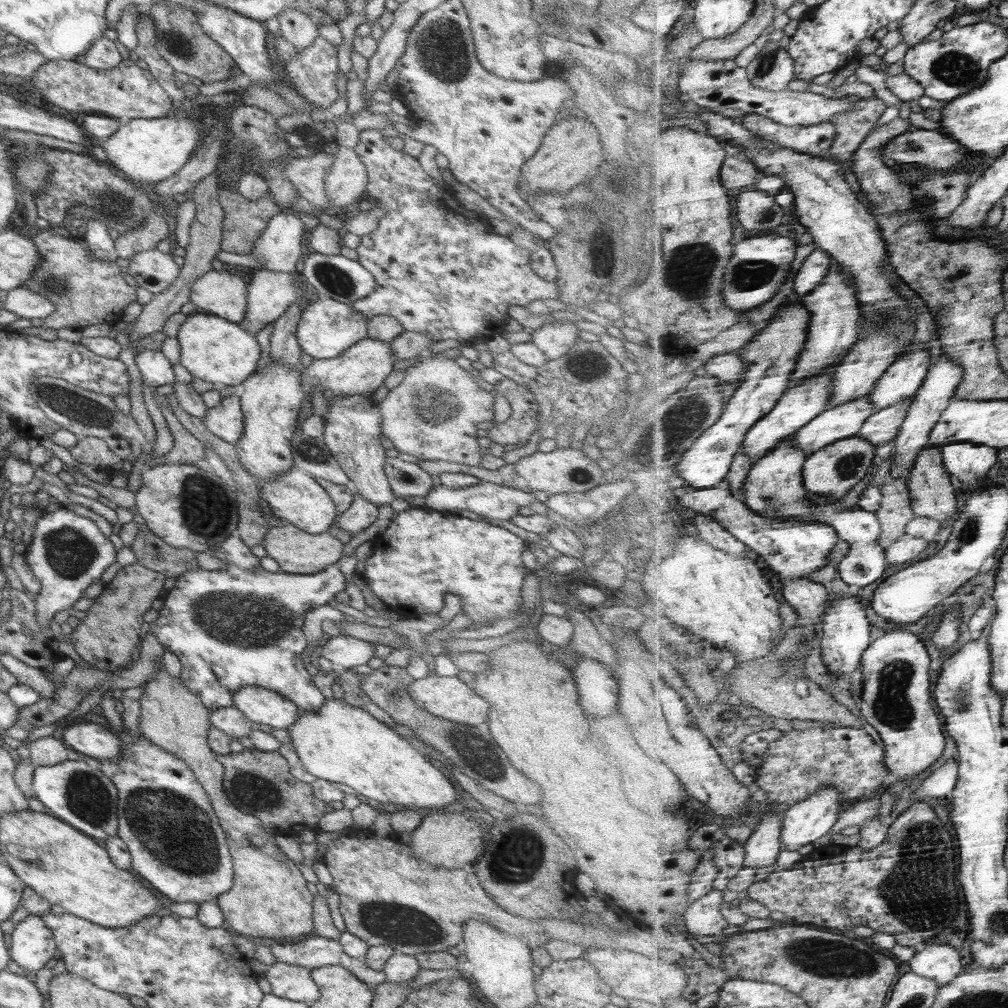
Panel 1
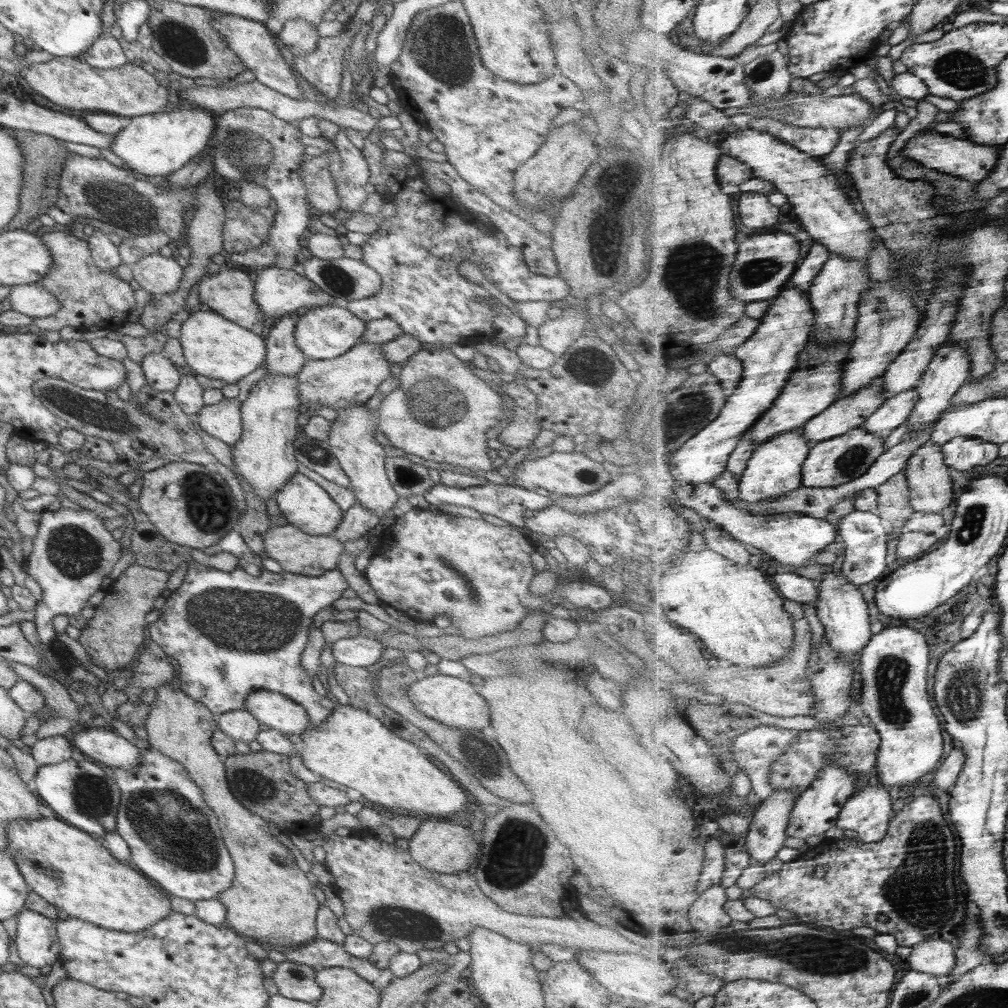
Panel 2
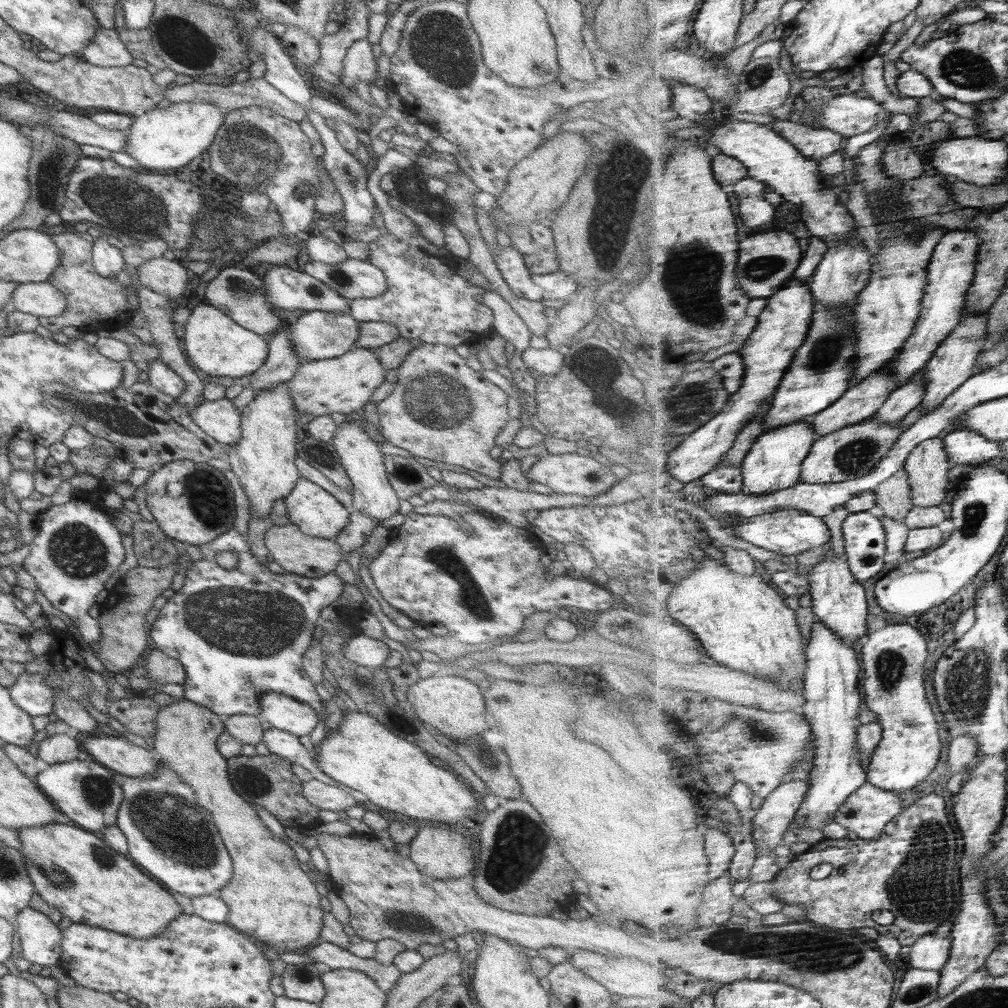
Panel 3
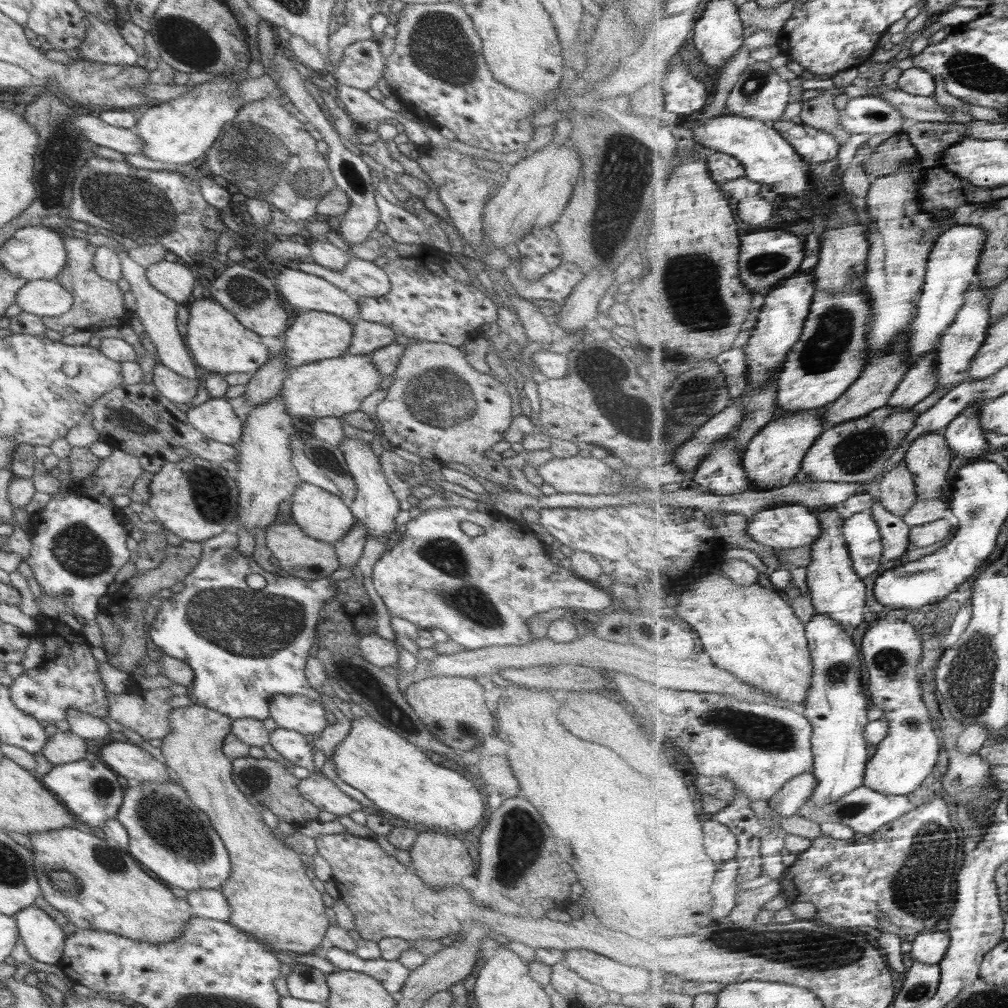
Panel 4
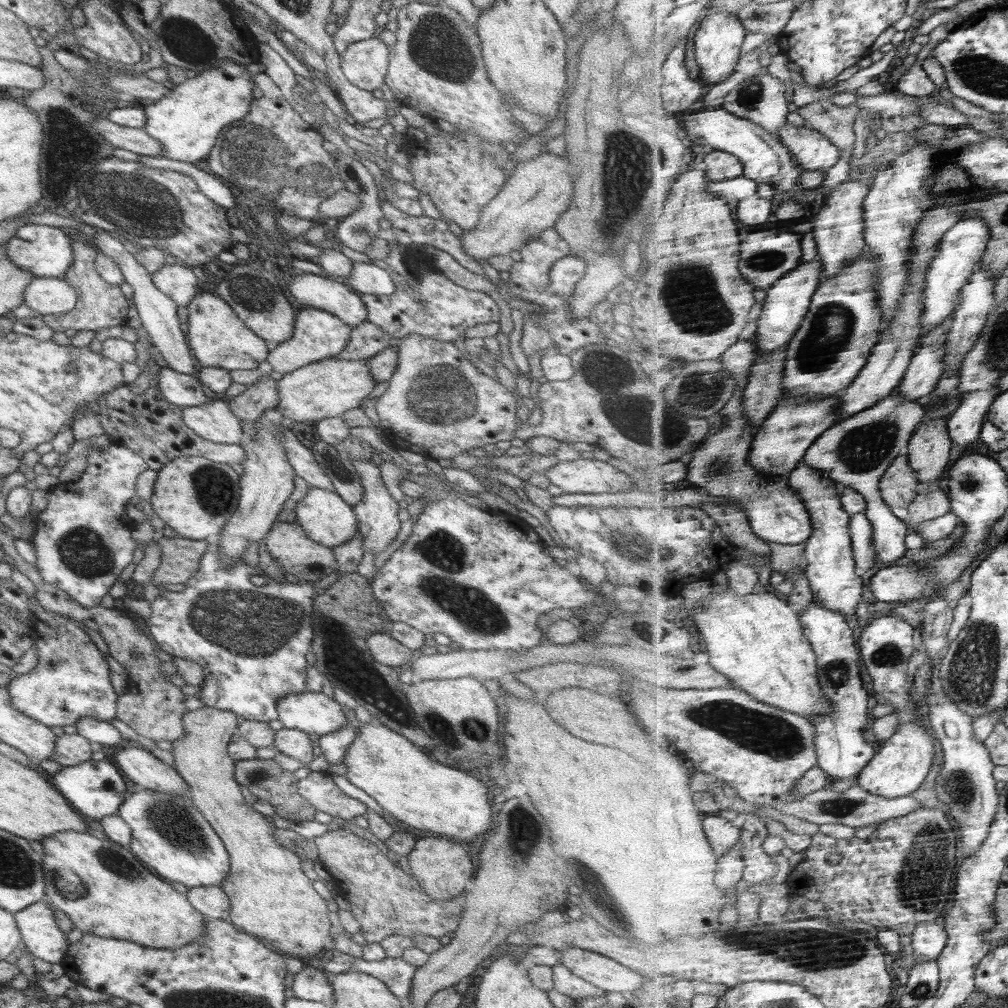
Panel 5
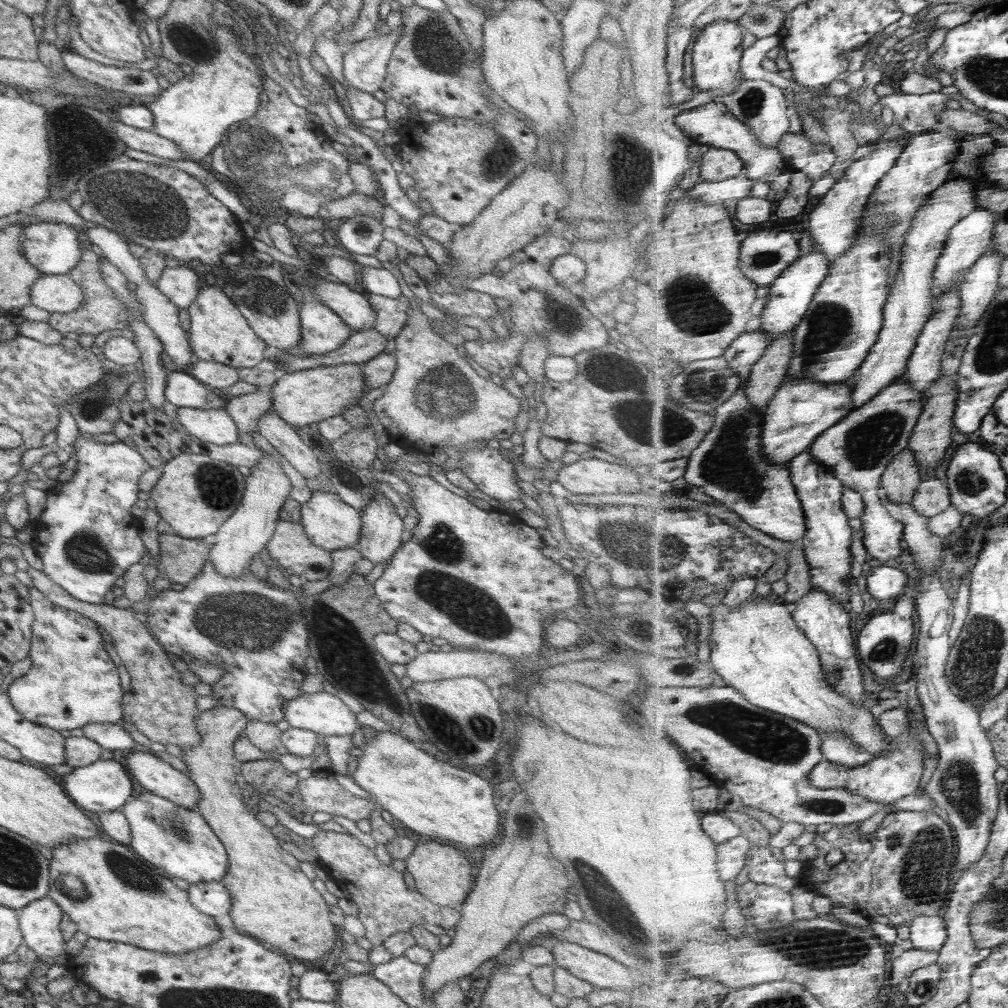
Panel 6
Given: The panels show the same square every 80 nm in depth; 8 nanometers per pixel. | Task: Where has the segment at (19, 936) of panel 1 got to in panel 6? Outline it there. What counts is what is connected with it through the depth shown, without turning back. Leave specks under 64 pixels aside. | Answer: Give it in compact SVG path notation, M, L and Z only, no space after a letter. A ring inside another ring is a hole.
M41 897L17 910L17 922L22 936L22 943L35 952L39 960L55 958L65 954L64 940L59 928L59 921L64 912L49 897Z

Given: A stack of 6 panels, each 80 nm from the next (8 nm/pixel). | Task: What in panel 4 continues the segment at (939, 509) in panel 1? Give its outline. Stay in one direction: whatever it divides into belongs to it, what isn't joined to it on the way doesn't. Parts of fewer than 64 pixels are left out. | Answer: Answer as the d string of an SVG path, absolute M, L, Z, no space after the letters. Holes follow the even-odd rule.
M943 432L917 437L904 461L916 479L918 500L940 498L955 456Z

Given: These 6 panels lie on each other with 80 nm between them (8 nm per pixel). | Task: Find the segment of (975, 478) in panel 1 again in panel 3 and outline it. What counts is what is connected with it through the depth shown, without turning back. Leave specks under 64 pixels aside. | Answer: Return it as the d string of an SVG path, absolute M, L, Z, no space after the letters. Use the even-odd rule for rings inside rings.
M957 427L949 432L944 443L954 464L983 465L1003 452L999 442L989 440L980 432L965 427Z

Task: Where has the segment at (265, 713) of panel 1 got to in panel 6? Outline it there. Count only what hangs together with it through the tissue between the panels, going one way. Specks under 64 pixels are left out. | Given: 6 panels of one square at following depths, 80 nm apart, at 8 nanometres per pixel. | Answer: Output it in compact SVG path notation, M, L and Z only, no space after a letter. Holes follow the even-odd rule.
M324 690L291 698L283 704L281 712L291 728L321 736L351 736L359 725L339 698Z

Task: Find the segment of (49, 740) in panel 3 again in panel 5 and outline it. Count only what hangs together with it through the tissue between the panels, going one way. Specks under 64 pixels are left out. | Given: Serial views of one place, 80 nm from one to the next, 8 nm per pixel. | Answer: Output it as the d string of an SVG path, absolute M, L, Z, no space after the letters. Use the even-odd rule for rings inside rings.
M63 733L56 736L53 754L49 760L55 760L62 767L75 766L89 760L94 749L94 745L79 734Z

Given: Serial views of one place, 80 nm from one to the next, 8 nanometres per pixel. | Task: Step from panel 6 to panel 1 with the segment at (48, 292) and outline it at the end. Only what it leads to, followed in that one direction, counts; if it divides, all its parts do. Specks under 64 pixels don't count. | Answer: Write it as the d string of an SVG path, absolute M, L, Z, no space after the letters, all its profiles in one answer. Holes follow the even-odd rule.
M17 287L7 291L2 308L12 312L18 318L31 320L45 318L53 312L54 306L44 296Z

